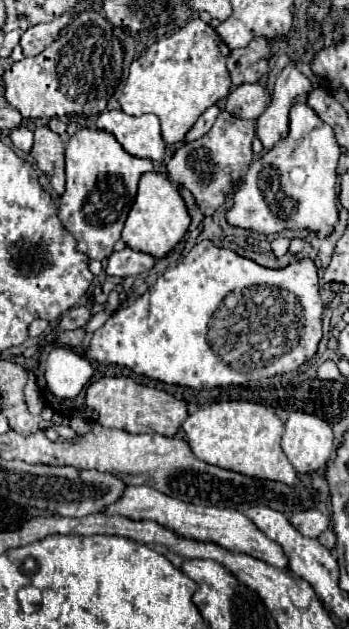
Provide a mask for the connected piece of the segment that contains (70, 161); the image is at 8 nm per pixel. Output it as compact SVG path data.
M99 128L77 130L71 136L71 140L67 142L65 162L67 162L67 190L59 202L59 218L61 218L63 226L77 238L79 252L85 252L93 260L105 260L111 256L113 244L121 238L123 224L125 224L127 214L135 202L139 178L143 172L153 170L153 162L127 154L111 132L105 132Z

